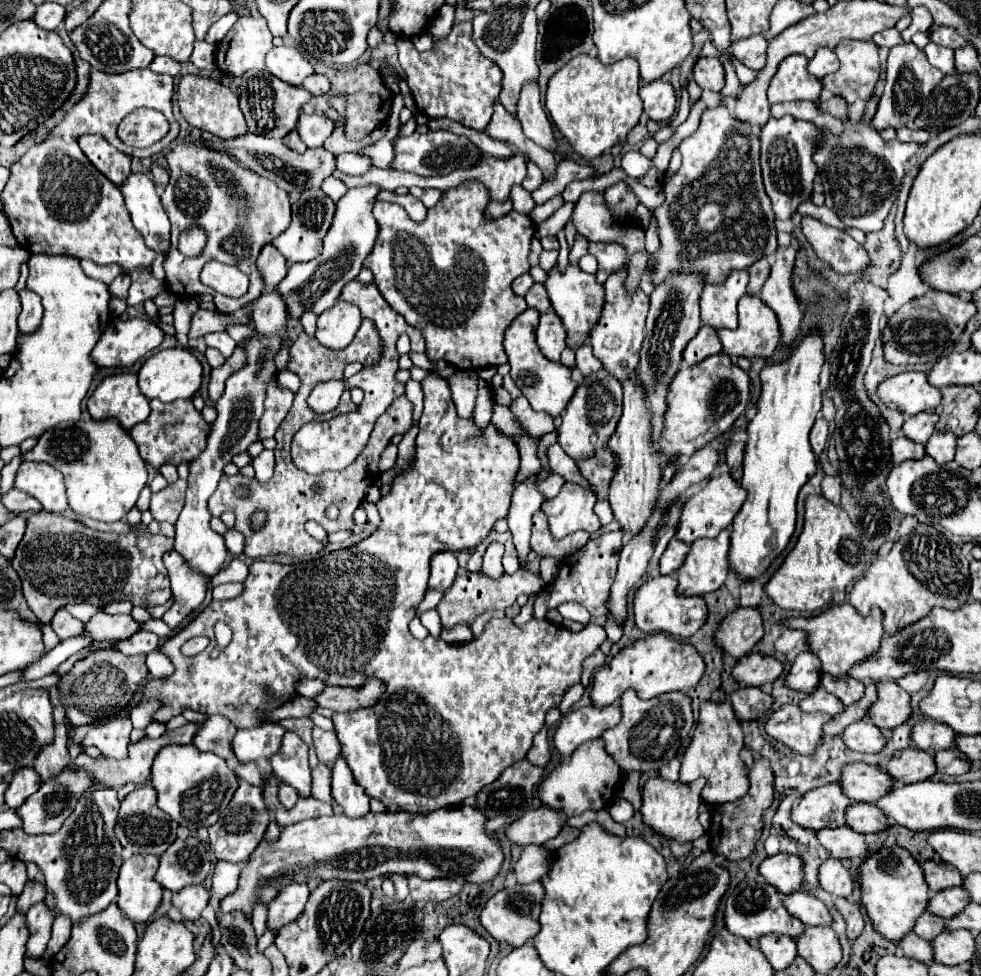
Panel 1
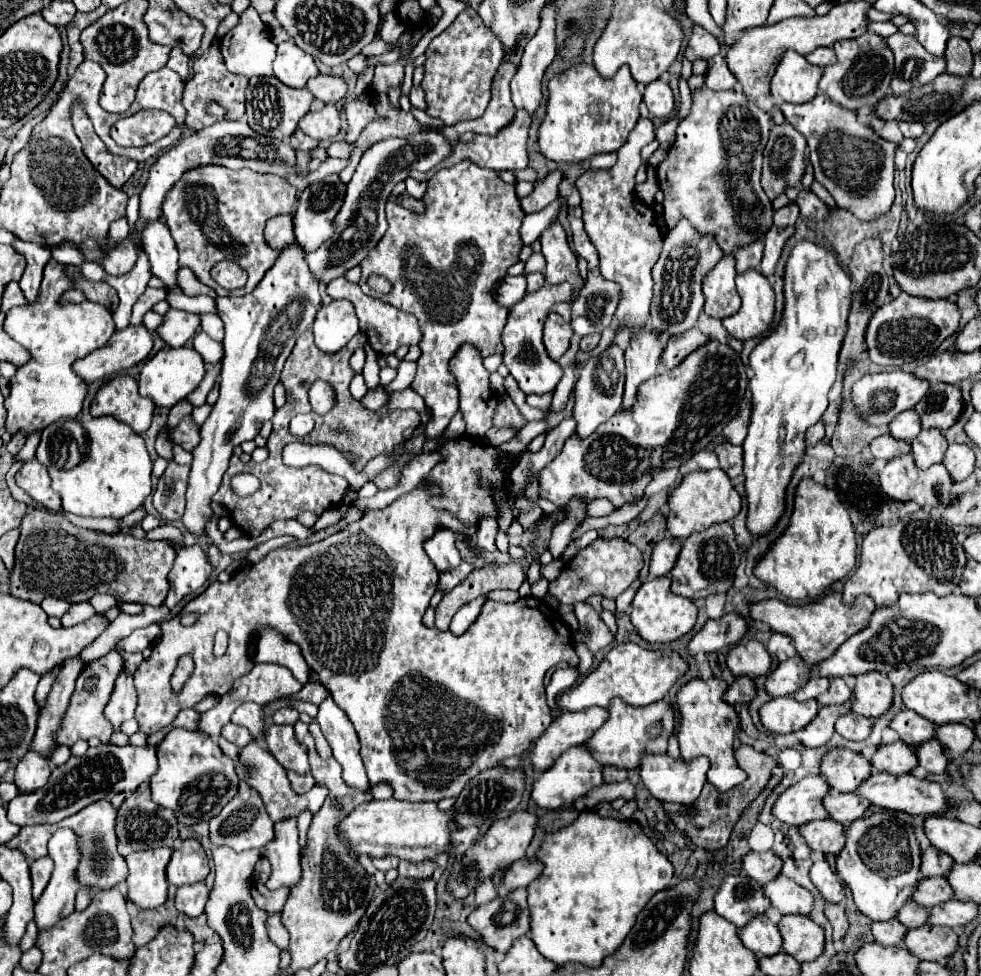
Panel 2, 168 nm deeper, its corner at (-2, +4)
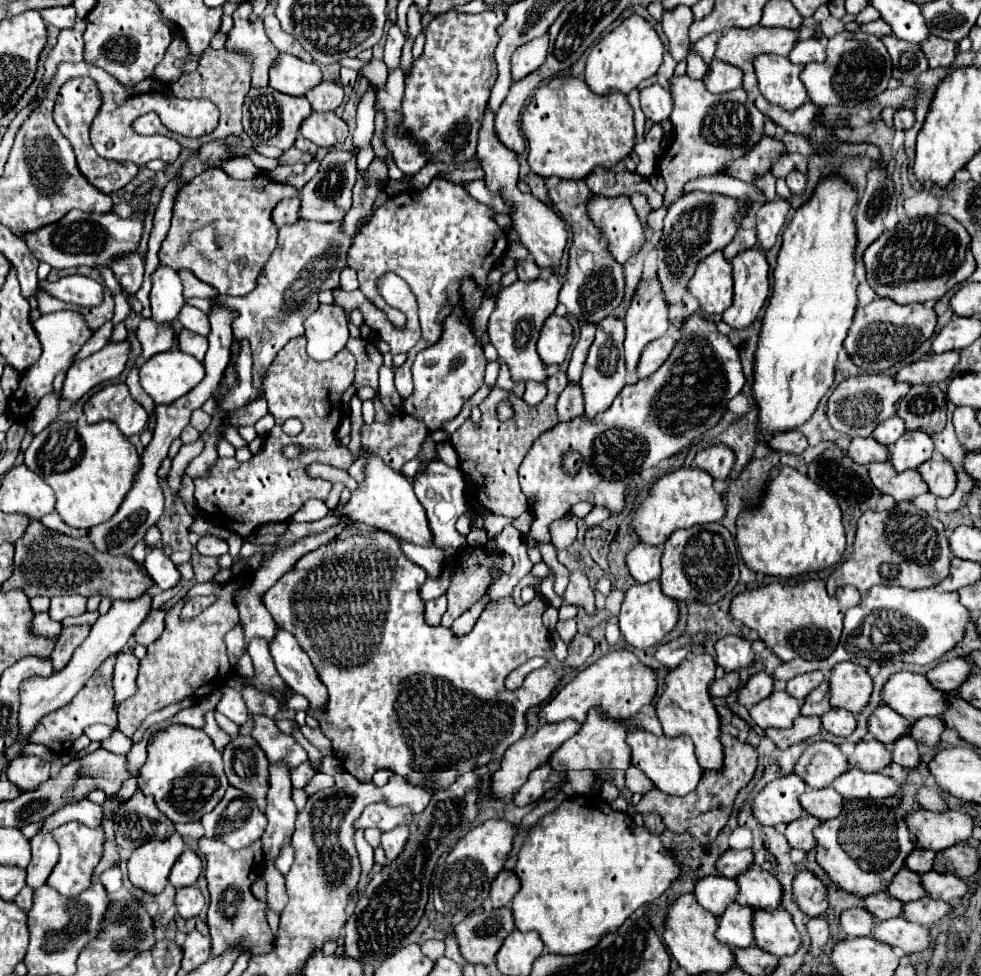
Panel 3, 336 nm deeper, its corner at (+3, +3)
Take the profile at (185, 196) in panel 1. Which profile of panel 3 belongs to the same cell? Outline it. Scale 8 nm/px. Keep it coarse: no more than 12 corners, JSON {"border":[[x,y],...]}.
{"border":[[207,169],[179,191],[159,263],[219,295],[257,287],[295,187]]}

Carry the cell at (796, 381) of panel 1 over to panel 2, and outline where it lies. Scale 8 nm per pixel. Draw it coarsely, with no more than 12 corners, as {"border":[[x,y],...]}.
{"border":[[794,246],[782,322],[750,354],[746,528],[786,512],[828,406],[850,278]]}

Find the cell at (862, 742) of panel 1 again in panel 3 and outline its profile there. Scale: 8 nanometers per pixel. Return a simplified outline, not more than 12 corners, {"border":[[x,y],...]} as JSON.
{"border":[[829,709],[821,717],[825,731],[853,733],[857,719],[847,709]]}

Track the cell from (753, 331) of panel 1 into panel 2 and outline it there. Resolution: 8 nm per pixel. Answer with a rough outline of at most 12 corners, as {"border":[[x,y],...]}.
{"border":[[758,270],[736,276],[742,308],[722,320],[740,342],[764,336],[774,292]]}

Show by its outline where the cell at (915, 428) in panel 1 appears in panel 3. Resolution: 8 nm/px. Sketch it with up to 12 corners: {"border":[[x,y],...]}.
{"border":[[897,415],[885,419],[873,431],[881,445],[893,445],[905,423]]}

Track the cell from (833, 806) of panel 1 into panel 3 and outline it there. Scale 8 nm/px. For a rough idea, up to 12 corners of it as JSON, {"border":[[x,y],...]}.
{"border":[[795,773],[765,785],[751,801],[761,825],[781,827],[803,815],[805,783]]}

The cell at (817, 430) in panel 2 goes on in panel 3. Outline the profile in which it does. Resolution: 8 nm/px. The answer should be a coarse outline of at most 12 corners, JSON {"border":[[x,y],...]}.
{"border":[[797,431],[777,433],[767,443],[773,451],[803,453],[807,439]]}

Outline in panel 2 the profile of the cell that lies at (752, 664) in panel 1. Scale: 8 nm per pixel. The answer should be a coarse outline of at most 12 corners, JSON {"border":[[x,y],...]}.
{"border":[[740,642],[728,652],[734,676],[758,678],[772,658],[762,642]]}

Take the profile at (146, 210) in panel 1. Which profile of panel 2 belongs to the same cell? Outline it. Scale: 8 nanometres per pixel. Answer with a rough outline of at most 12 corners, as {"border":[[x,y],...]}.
{"border":[[164,216],[148,220],[142,248],[152,274],[176,288],[178,250]]}

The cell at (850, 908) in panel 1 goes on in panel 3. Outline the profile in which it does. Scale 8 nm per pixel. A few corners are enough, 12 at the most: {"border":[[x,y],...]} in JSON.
{"border":[[823,917],[807,921],[809,953],[817,957],[829,941],[829,925]]}

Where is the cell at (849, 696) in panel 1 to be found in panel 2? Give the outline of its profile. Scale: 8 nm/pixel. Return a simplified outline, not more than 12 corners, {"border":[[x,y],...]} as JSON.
{"border":[[830,678],[830,688],[820,706],[850,700],[852,688],[844,678]]}

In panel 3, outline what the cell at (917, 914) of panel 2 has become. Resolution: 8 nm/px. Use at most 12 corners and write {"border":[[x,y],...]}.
{"border":[[871,893],[863,905],[877,921],[899,917],[903,903],[889,893]]}

